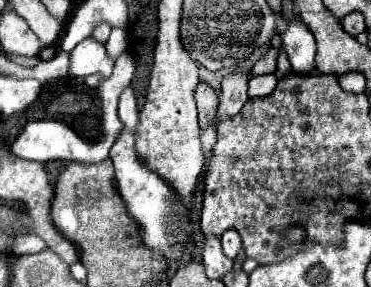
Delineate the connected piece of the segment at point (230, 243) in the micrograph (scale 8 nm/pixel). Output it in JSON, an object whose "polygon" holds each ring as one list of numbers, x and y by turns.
{"polygon":[[228,230,228,232,224,232,222,238,220,238,220,242,222,242,222,250,224,250,224,254,226,254,230,260,234,260,236,254,238,254,238,250,242,248,242,244,240,244,240,236,236,234,236,230]]}

